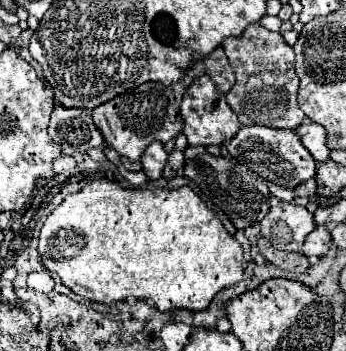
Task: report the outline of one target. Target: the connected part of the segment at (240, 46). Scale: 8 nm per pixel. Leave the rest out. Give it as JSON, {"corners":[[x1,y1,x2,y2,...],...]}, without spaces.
{"corners":[[259,23,249,25,243,35,223,41,225,55,237,75,237,83,225,95,229,107,237,113,241,125,267,125,275,129,295,129,305,113,297,105,299,79,295,75,295,53,283,41,281,33,271,33]]}

